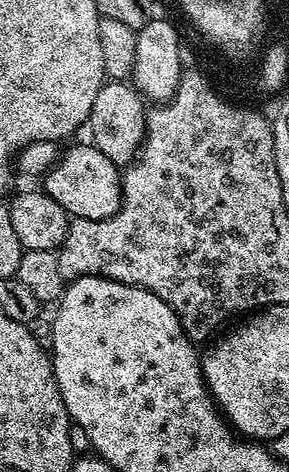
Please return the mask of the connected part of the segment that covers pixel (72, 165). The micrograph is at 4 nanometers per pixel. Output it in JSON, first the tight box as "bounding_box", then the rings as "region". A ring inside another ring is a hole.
{"bounding_box":[44,143,122,219],"region":[[[92,143],[86,145],[74,145],[70,150],[63,152],[57,160],[57,164],[51,166],[44,174],[44,191],[71,218],[80,219],[108,219],[116,215],[116,211],[122,202],[122,178],[120,176],[119,166],[104,155]]]}

